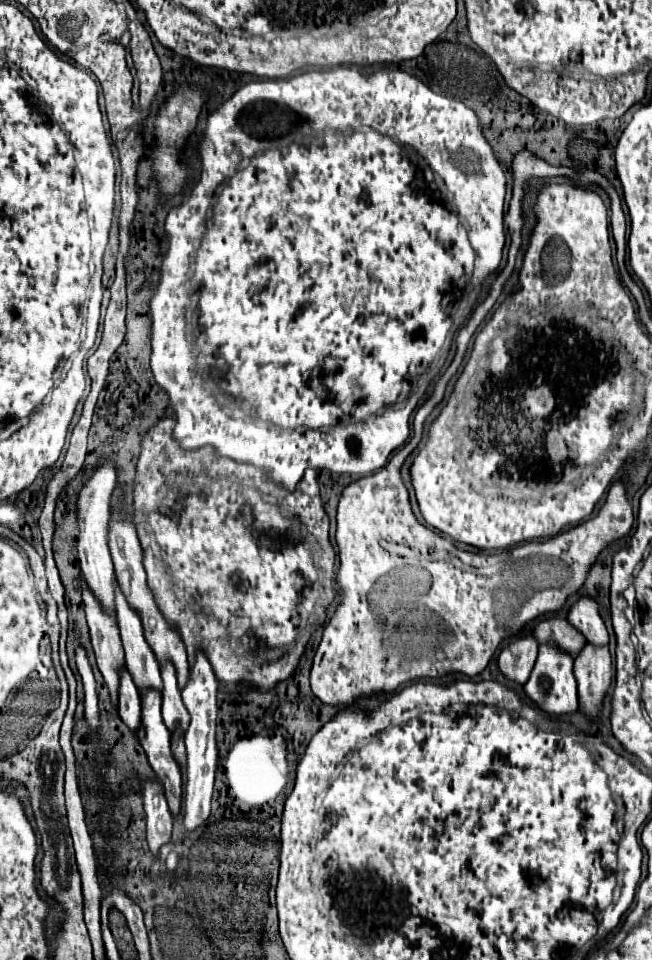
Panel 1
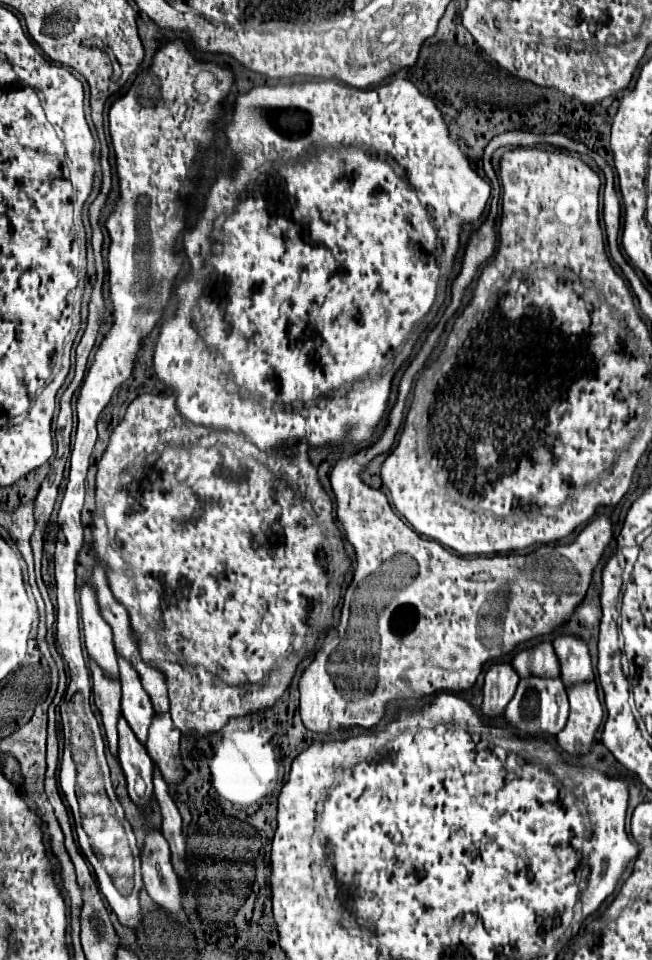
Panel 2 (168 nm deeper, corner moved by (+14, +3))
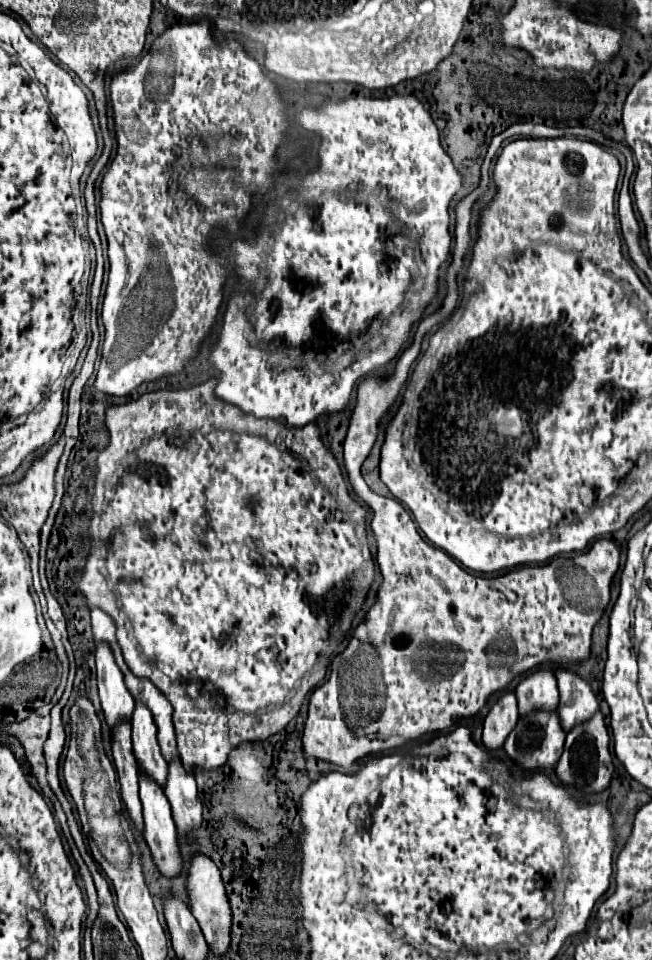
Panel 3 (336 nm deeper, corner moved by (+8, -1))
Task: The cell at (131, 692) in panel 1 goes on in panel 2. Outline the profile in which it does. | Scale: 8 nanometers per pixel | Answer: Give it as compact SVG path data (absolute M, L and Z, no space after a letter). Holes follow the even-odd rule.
M122 717L118 719L118 737L118 759L128 781L128 793L136 805L148 805L152 799L154 763Z

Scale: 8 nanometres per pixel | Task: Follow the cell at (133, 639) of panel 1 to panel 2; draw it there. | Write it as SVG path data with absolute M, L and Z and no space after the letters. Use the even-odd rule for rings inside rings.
M122 655L116 657L118 657L120 683L122 683L122 715L136 733L136 737L140 739L140 743L146 743L148 723L152 721L152 711L154 711L150 695L144 691L136 669Z

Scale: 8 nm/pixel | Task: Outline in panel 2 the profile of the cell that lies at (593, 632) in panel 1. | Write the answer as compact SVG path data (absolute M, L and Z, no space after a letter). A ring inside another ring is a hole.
M560 633L554 639L554 647L556 655L560 655L560 677L564 679L564 685L594 679L590 651L580 635Z

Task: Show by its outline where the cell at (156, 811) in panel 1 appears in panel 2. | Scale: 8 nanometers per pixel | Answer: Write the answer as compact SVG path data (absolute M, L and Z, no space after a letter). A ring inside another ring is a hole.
M152 827L146 831L146 839L144 839L144 849L140 853L140 861L142 861L142 881L144 881L144 889L148 891L148 895L162 905L168 911L178 911L180 909L180 881L178 875L172 869L170 863L170 849L166 839L162 837L162 833Z

